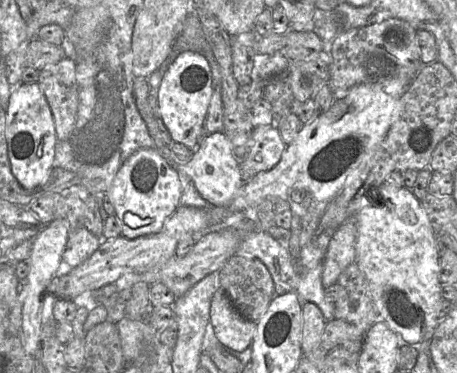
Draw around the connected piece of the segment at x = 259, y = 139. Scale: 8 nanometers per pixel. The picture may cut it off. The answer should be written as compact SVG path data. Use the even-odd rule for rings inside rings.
M274 124L255 127L246 154L247 166L256 174L271 170L280 161L286 146Z

